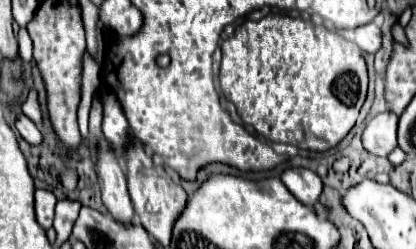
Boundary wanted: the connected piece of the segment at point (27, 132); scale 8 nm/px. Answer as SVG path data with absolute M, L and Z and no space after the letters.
M18 115L18 119L16 119L16 129L18 129L18 133L20 133L30 145L40 145L40 143L42 143L42 133L40 133L40 129L38 129L26 115Z

